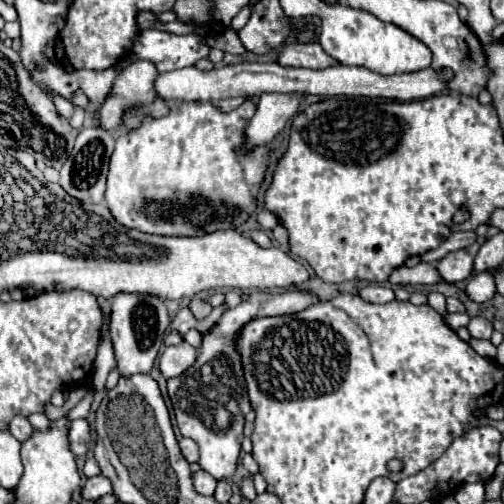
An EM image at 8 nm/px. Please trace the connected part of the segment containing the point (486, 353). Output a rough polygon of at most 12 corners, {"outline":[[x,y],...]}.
{"outline":[[471,339],[479,355],[487,359],[497,357],[497,349],[491,341]]}

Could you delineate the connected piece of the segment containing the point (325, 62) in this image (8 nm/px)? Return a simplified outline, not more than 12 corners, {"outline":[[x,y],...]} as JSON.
{"outline":[[287,43],[277,55],[285,67],[335,65],[319,43]]}

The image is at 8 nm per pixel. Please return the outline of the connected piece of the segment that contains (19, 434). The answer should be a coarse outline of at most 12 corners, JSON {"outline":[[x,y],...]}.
{"outline":[[13,417],[9,433],[17,441],[25,441],[33,433],[25,417]]}

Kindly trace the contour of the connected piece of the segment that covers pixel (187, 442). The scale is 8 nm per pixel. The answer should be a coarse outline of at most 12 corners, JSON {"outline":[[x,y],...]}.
{"outline":[[181,439],[179,447],[189,463],[199,461],[199,447],[193,439]]}

